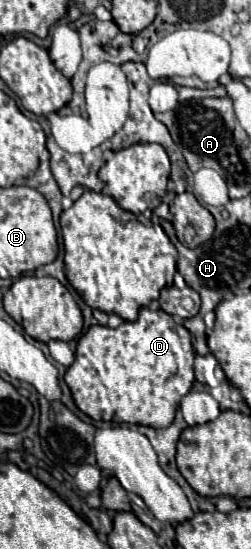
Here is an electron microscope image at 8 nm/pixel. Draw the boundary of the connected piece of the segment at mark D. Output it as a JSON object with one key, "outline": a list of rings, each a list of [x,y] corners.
{"outline":[[[143,307],[139,311],[137,321],[133,323],[123,321],[117,329],[103,325],[91,327],[77,343],[75,361],[65,373],[65,383],[71,389],[75,405],[95,421],[137,423],[161,429],[173,423],[181,397],[191,391],[191,385],[195,381],[193,359],[195,351],[191,345],[189,331],[183,325],[177,325],[169,313],[161,309],[153,311],[149,307]]]}

